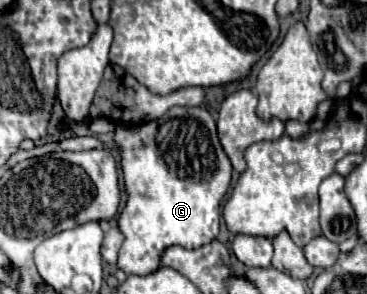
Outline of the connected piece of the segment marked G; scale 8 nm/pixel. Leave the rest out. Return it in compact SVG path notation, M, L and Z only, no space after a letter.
M171 108L163 118L143 124L137 132L117 128L115 140L123 154L123 180L127 188L127 204L119 216L119 228L125 242L119 250L117 266L125 274L153 274L161 268L163 250L181 246L187 250L201 248L219 234L219 206L231 184L231 162L219 144L213 116L205 108Z

